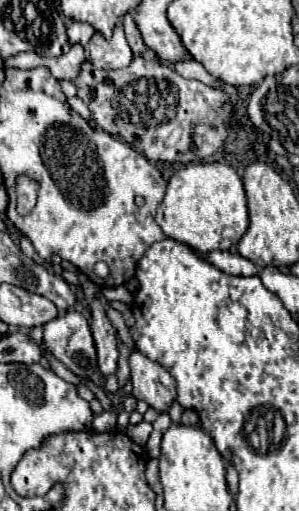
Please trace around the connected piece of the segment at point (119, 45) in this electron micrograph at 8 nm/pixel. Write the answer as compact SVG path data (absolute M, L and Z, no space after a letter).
M122 25L114 27L110 39L98 35L96 31L90 43L84 47L84 51L86 51L86 59L98 69L122 69L128 67L132 61L132 49L126 43Z

